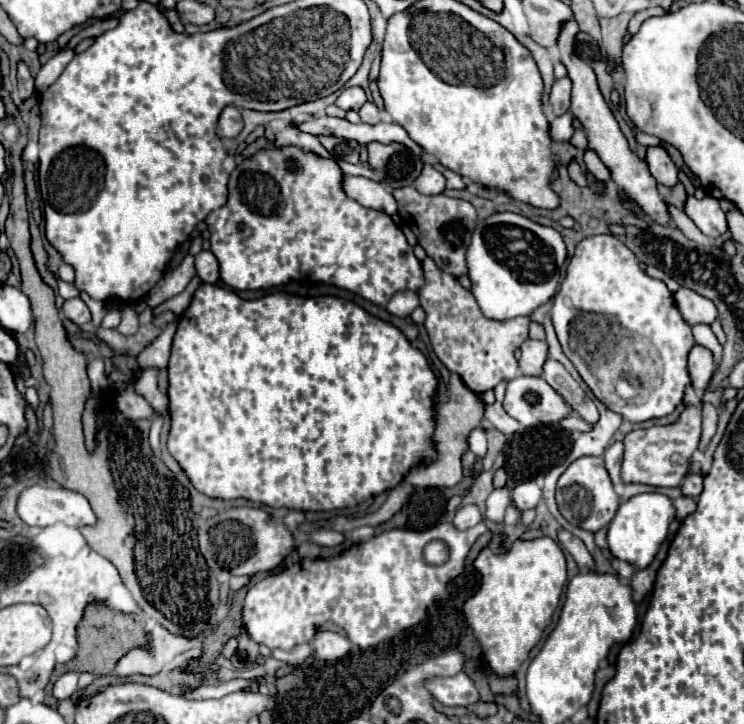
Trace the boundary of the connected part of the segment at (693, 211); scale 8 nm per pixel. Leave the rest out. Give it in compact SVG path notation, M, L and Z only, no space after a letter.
M711 195L703 199L687 197L685 213L711 239L717 239L727 231L727 213L719 207L719 201Z

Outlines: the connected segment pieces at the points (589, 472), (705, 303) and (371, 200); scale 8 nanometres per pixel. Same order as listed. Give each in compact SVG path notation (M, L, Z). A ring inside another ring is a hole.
M581 457L573 461L567 471L559 477L557 483L557 505L561 515L575 527L581 527L585 531L599 531L611 523L619 509L621 499L613 491L613 483L609 481L607 469L599 457Z
M681 287L677 293L675 293L675 301L677 301L677 307L679 307L679 313L683 315L683 319L689 323L689 325L697 325L697 323L707 323L711 325L715 319L717 319L717 307L711 299L687 289L687 287Z
M345 177L345 193L359 201L363 207L385 211L387 215L397 213L397 203L393 195L377 181L365 177Z

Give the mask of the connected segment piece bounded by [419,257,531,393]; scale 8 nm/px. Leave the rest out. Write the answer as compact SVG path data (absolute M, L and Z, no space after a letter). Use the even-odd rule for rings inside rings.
M431 257L423 261L423 271L425 285L419 289L419 301L427 313L425 329L429 333L433 351L445 363L445 367L459 373L473 393L485 393L495 389L495 385L501 381L515 379L519 375L515 349L519 349L527 339L531 317L527 315L507 321L487 319L481 313L473 293L467 291L453 275L441 271Z

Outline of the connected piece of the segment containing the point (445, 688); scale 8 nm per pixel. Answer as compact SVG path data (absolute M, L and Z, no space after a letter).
M459 671L453 677L425 679L425 687L441 705L469 707L479 701L479 691L465 671Z

